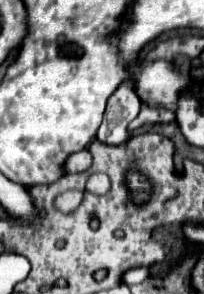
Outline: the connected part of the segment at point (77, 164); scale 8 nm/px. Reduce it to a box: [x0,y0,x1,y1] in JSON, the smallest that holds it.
[68,150,92,174]

